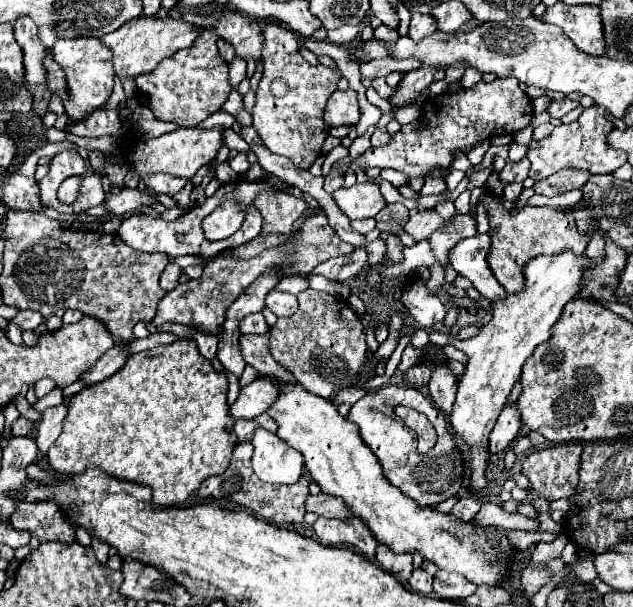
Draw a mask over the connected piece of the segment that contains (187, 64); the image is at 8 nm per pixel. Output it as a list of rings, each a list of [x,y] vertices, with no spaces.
[[[206,29],[194,47],[162,59],[154,71],[136,77],[138,93],[148,99],[148,107],[156,119],[172,121],[182,127],[196,127],[206,117],[220,111],[232,87],[228,81],[228,63],[218,55],[216,39],[214,29]]]

